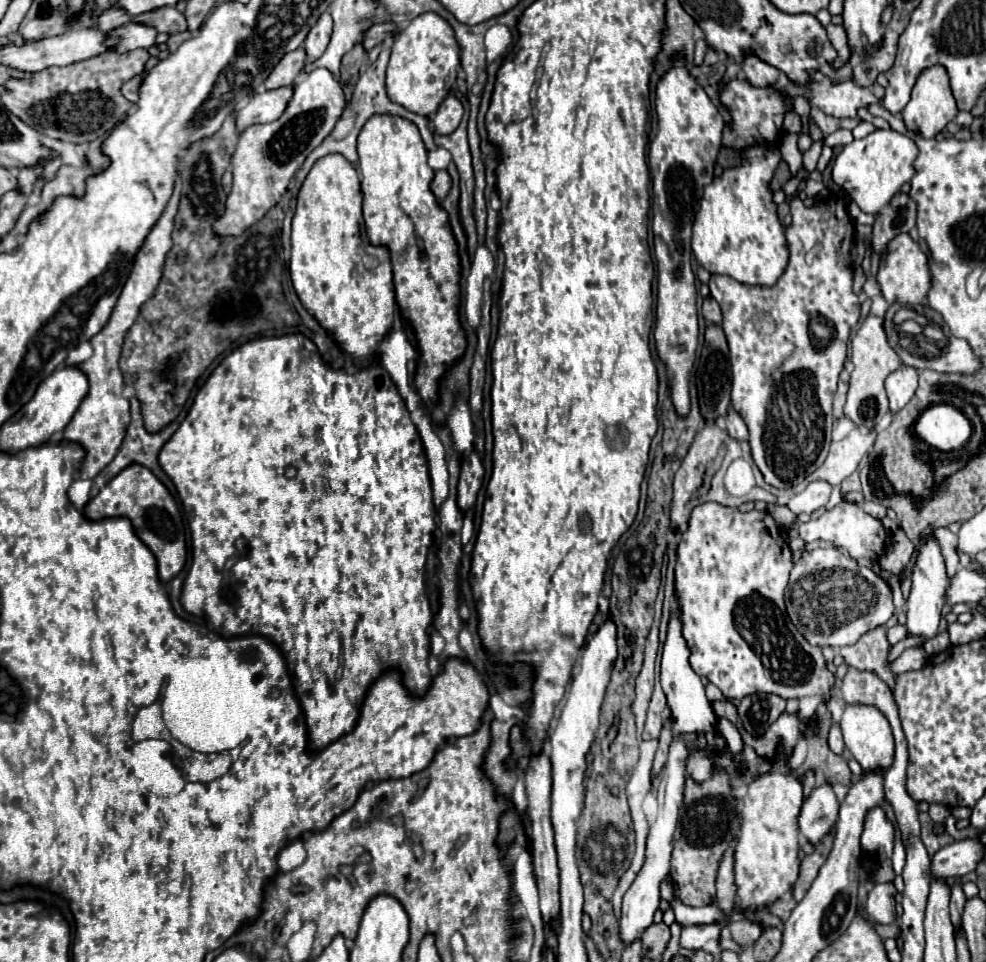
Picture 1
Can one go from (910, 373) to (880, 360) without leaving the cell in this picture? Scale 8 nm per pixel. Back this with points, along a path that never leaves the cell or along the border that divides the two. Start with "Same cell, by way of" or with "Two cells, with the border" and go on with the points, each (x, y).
Two cells, with the border (890, 411), (888, 397), (886, 394), (884, 384), (887, 380), (887, 377), (893, 371), (896, 371), (902, 364)

